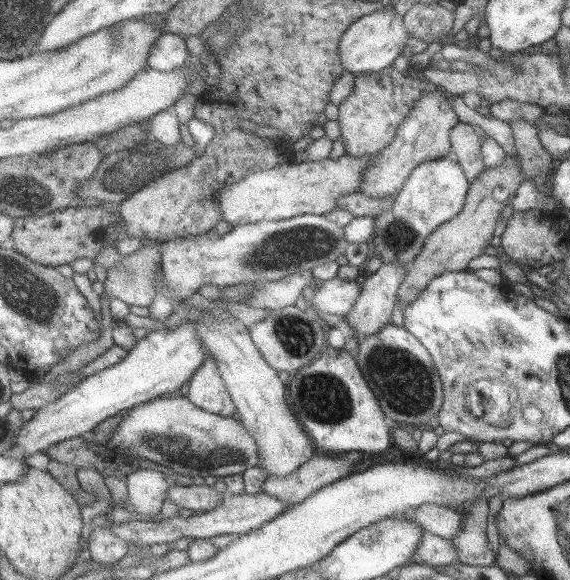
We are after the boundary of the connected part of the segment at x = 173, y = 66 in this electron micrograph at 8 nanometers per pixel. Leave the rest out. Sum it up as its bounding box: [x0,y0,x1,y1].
[149,31,189,73]

